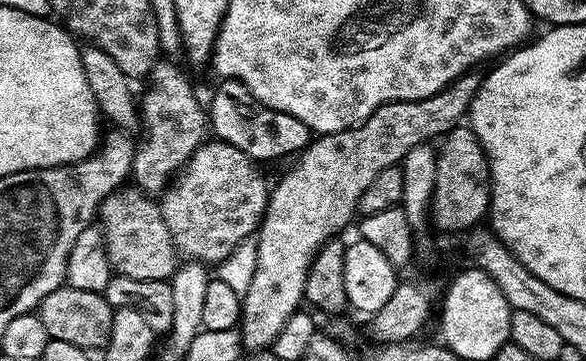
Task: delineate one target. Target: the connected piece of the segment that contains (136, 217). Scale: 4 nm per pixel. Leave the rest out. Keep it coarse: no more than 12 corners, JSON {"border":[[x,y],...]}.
{"border":[[135,185],[97,219],[116,275],[170,280],[177,252],[160,204]]}

